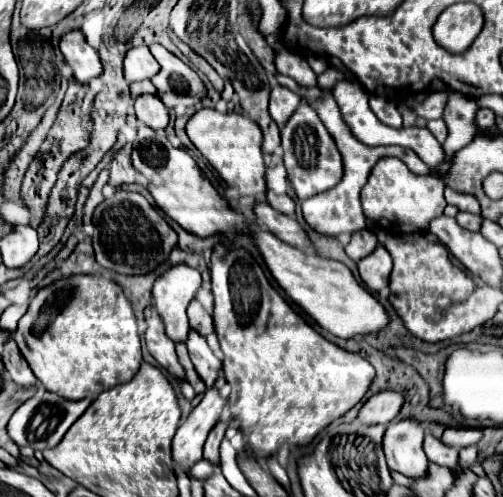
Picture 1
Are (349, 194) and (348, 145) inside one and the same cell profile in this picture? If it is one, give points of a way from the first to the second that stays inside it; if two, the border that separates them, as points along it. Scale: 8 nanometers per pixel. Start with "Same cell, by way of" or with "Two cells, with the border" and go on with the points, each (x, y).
Same cell, by way of (359, 176), (357, 166)

